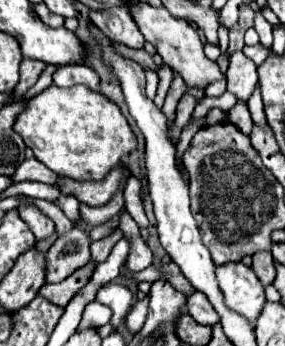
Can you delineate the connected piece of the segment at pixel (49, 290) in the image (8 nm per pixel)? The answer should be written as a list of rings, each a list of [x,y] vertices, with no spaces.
[[[86,264],[86,266],[78,268],[76,272],[72,272],[66,280],[62,280],[58,284],[44,284],[38,290],[38,296],[42,296],[42,298],[50,300],[52,304],[64,308],[72,300],[72,296],[90,280],[92,270],[94,270],[94,266],[92,264]]]

